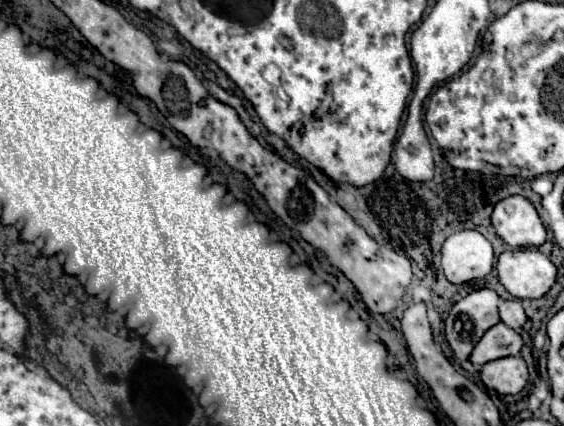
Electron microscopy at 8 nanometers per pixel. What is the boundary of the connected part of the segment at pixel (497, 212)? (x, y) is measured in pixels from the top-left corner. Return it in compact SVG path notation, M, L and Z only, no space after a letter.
M523 196L497 202L491 220L497 236L513 248L537 248L545 242L545 226L533 204Z

